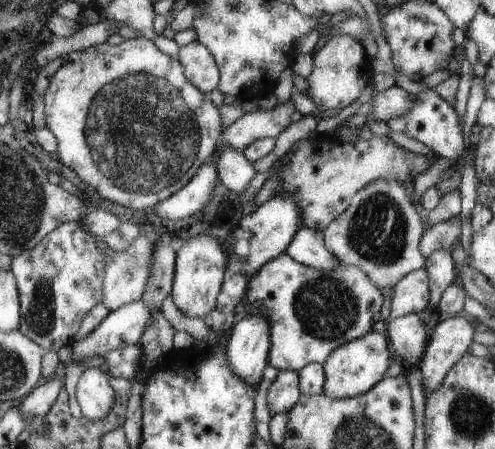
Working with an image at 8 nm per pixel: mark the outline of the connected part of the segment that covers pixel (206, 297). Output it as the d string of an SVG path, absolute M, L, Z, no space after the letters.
M203 234L187 239L175 252L174 274L169 295L179 312L183 312L189 318L197 316L203 319L207 312L215 308L217 292L221 292L222 283L227 276L225 260L215 238L203 236Z

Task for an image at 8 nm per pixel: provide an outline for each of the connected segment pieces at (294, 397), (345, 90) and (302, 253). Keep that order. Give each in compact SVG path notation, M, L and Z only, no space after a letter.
M279 371L275 380L269 384L265 396L269 415L273 417L276 414L286 413L297 403L299 396L298 372Z
M333 35L321 49L312 53L311 73L307 76L308 92L306 96L313 101L319 111L331 108L343 109L350 105L361 94L363 86L369 80L369 64L363 56L361 44L351 36Z
M302 224L284 254L289 255L291 259L304 266L324 271L332 270L341 265L341 262L326 250L322 232L312 230Z

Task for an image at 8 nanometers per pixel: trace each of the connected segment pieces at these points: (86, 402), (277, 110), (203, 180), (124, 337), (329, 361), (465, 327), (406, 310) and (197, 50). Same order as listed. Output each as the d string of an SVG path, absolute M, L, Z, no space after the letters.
M86 368L79 376L75 397L85 419L97 421L109 414L115 393L109 386L108 377L108 374L101 372L99 368Z
M291 102L284 105L277 104L271 110L255 110L239 116L235 122L231 122L223 133L219 134L219 150L223 146L229 146L234 150L243 152L247 145L251 145L262 137L275 139L290 126L290 114L295 110Z
M215 150L215 154L211 154L206 162L203 162L203 166L191 181L187 182L187 185L180 190L175 190L170 197L153 206L163 222L182 220L185 216L191 216L193 212L197 212L203 204L207 204L217 176L217 166L215 166L217 156L219 156L219 150Z
M143 300L133 301L113 310L89 334L70 345L71 360L105 357L107 352L129 344L136 344L149 326L151 308Z
M377 332L366 333L345 345L336 347L322 363L324 384L322 394L329 399L347 399L367 393L383 379L383 372L389 366L389 348L385 336Z
M458 316L438 319L418 362L423 377L422 390L425 393L437 391L455 362L466 354L477 330L476 324L469 324L465 318Z
M424 269L408 273L391 289L391 312L388 319L420 313L429 305L429 274Z
M193 41L186 46L181 46L177 58L192 86L209 93L218 87L218 66L203 44Z

